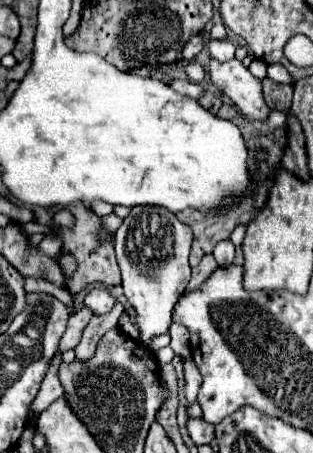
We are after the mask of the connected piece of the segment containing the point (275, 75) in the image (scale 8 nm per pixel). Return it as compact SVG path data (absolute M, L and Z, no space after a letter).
M268 64L268 78L274 82L290 84L290 74L282 64Z

